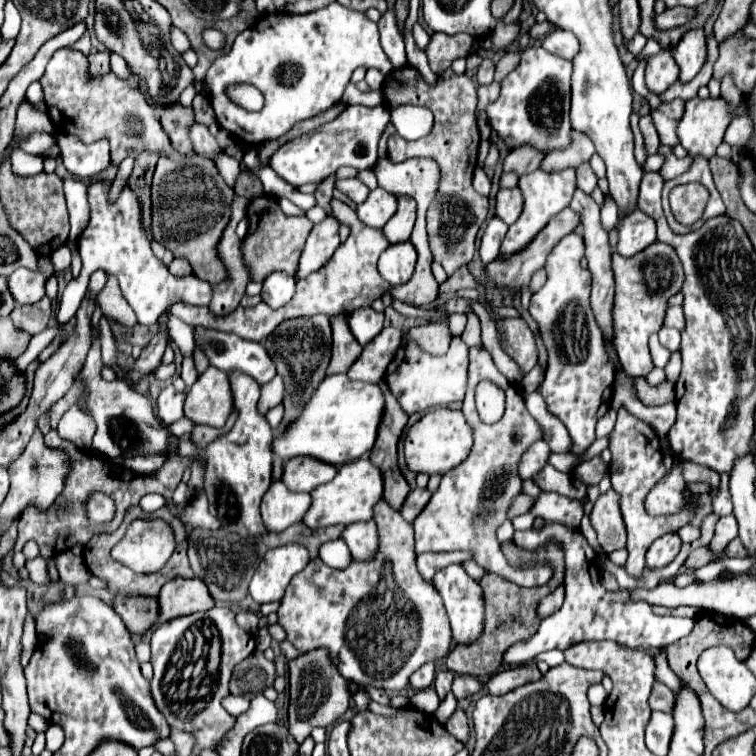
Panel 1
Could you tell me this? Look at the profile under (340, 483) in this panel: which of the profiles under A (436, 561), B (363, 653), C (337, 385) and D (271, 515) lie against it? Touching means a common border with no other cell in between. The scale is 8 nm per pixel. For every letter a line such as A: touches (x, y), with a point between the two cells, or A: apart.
A: apart
B: touches (373, 508)
C: touches (353, 460)
D: touches (309, 506)

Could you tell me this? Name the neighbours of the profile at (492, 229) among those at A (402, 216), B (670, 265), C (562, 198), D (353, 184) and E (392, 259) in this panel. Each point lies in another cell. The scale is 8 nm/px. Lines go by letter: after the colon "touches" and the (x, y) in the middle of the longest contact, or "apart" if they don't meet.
A: apart
B: apart
C: touches (502, 241)
D: apart
E: apart

